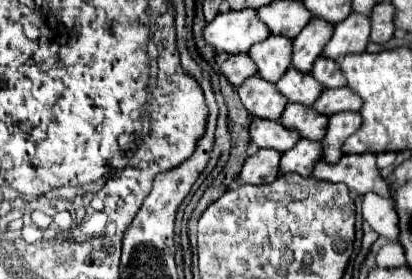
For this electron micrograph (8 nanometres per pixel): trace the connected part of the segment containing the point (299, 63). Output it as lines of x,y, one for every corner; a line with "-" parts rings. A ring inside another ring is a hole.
311,20
297,38
293,38
293,56
291,64
299,72
311,72
315,58
323,50
323,44
331,38
331,26
321,20

